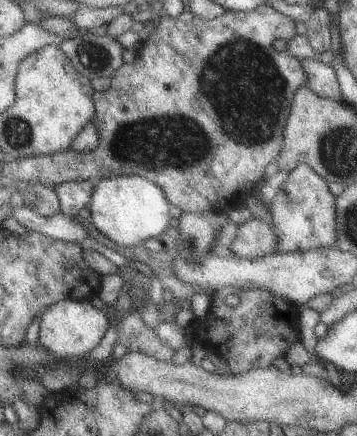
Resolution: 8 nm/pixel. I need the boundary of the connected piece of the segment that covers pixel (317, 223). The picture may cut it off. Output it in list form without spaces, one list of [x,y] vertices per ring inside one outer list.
[[[305,163],[298,164],[282,182],[270,206],[270,225],[280,240],[279,252],[308,251],[317,247],[335,246],[336,200],[327,184],[322,176]]]

